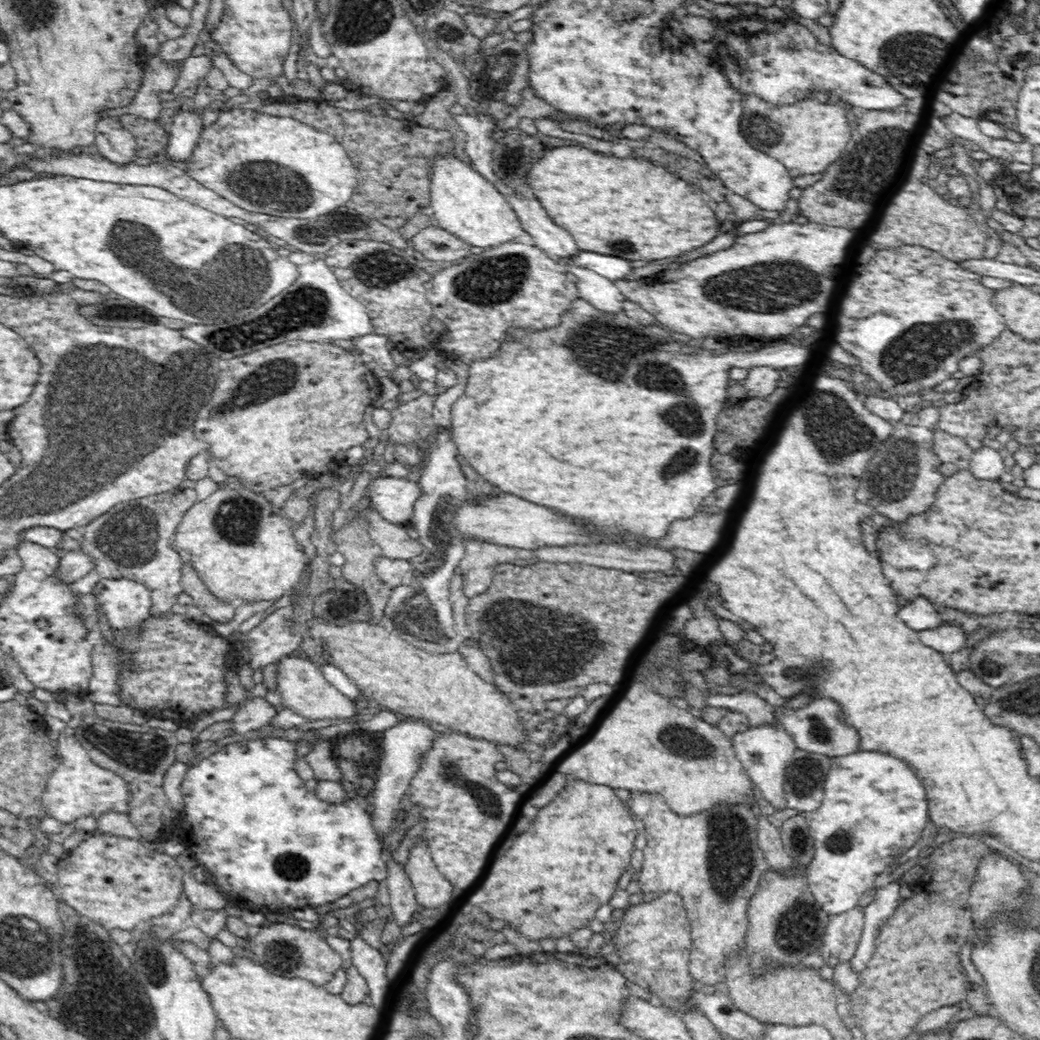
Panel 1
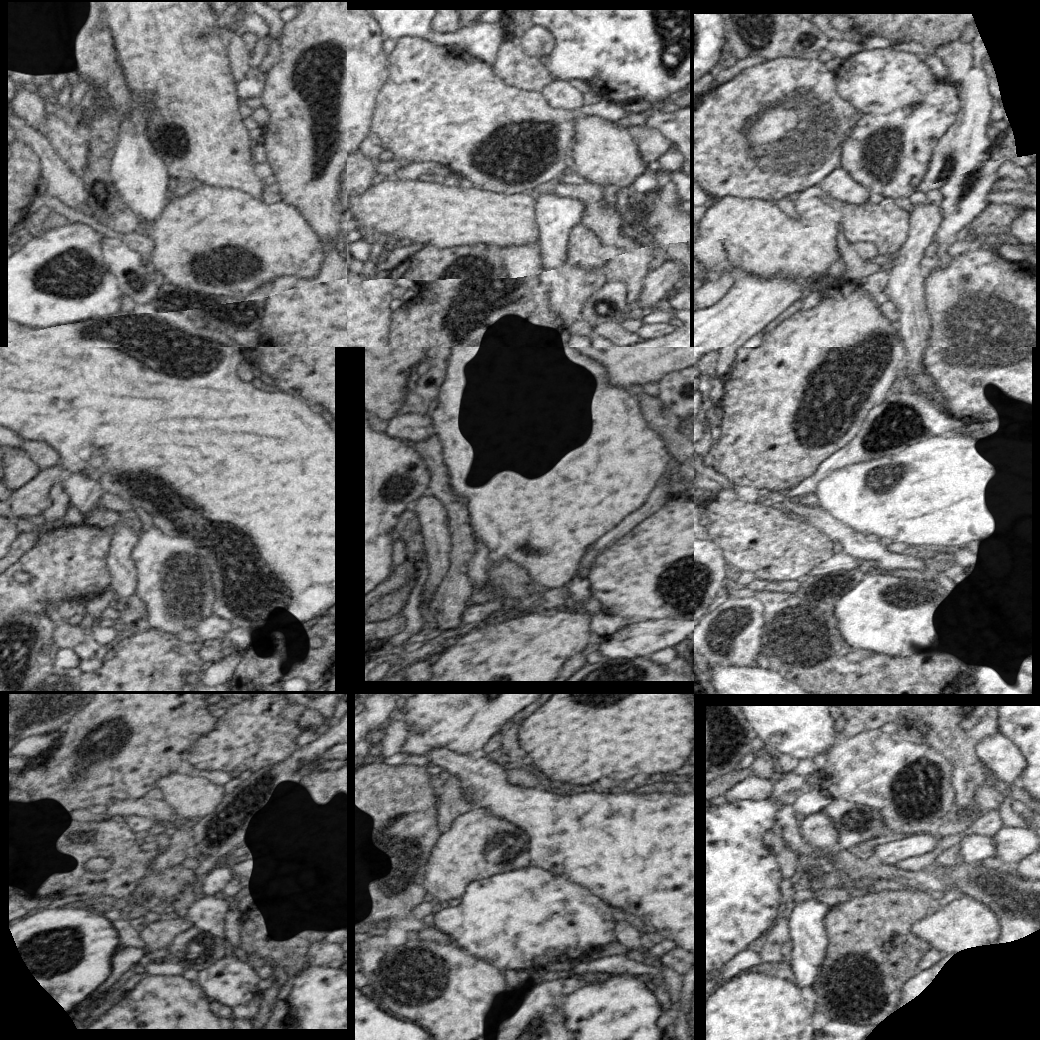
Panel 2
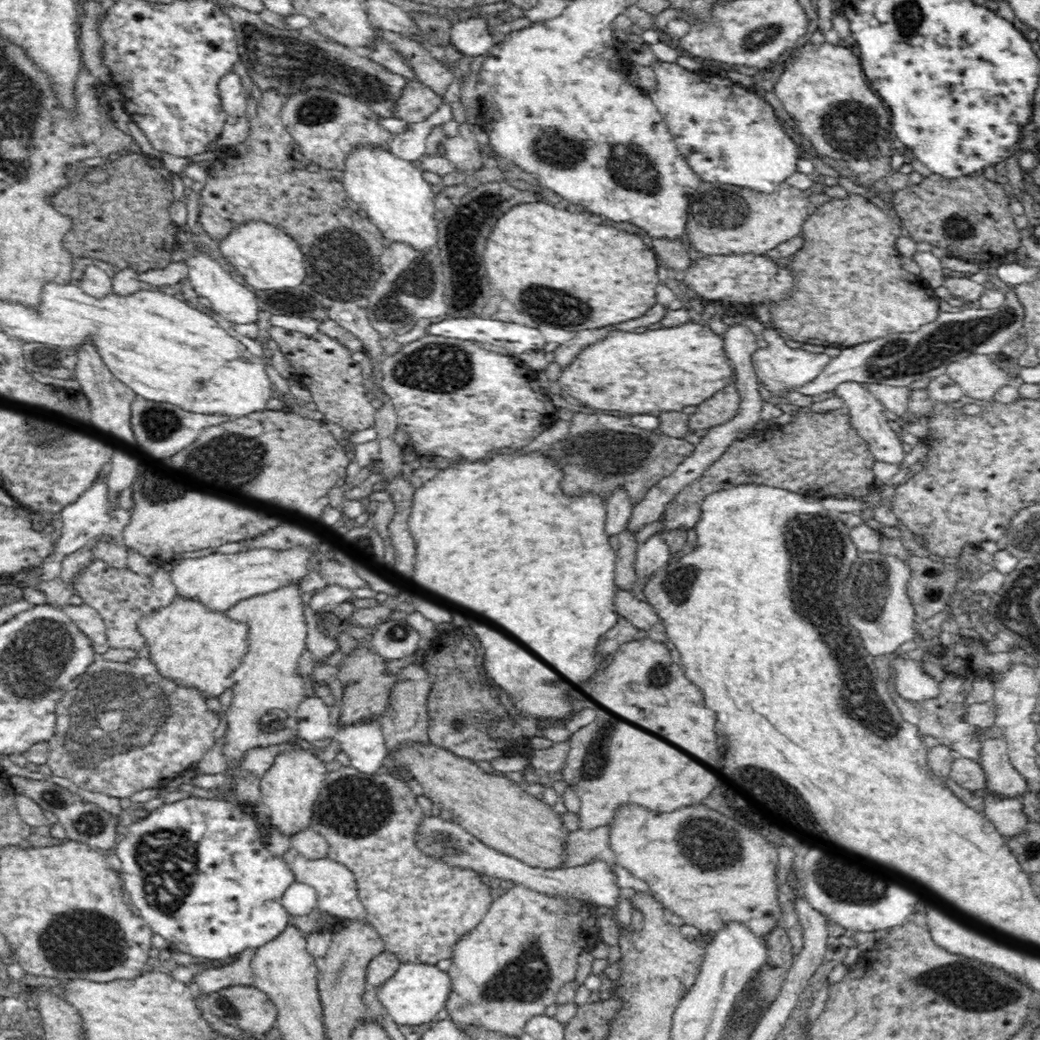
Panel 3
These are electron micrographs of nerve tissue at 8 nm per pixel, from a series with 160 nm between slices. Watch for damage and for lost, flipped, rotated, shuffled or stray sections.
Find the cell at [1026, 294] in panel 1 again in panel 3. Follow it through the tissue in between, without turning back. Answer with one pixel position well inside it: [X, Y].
[978, 376]

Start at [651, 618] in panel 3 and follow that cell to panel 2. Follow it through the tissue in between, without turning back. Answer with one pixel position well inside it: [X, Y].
[415, 427]

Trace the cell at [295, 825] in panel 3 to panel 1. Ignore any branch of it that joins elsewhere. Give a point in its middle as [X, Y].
[304, 690]

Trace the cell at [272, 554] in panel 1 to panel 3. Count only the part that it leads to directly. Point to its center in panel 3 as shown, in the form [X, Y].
[196, 647]

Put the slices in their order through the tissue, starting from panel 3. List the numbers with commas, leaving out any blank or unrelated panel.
3, 2, 1

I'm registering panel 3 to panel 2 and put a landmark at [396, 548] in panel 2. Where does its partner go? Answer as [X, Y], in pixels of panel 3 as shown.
[697, 524]

